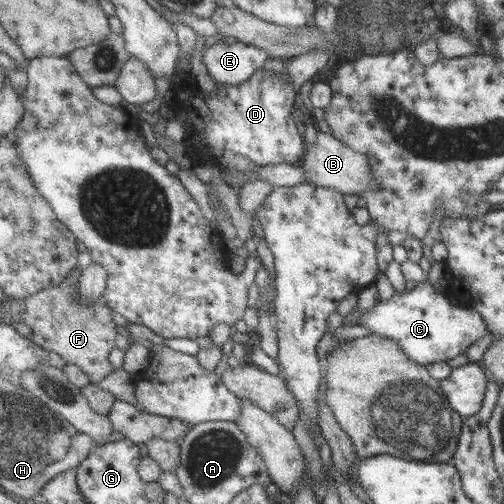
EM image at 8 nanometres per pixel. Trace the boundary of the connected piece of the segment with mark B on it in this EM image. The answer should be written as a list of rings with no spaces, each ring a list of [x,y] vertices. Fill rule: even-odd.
[[[319,130],[314,144],[306,149],[301,164],[307,172],[308,182],[336,189],[342,194],[355,194],[360,197],[362,191],[379,189],[379,184],[371,176],[370,161],[364,155],[346,147],[331,134],[324,134]]]

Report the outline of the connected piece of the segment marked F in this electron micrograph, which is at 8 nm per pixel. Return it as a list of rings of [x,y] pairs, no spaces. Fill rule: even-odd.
[[[67,279],[60,286],[54,289],[46,289],[22,302],[26,307],[26,312],[23,316],[24,321],[33,329],[34,336],[31,338],[38,344],[48,350],[59,352],[68,364],[77,365],[88,374],[92,383],[99,383],[106,376],[110,375],[112,364],[108,362],[108,352],[116,346],[116,326],[110,318],[110,305],[107,301],[101,299],[95,304],[81,304],[79,298],[78,282],[74,283]]]

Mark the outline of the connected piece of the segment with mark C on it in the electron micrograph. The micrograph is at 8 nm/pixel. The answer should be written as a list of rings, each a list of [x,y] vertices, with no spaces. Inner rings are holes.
[[[428,281],[416,284],[414,289],[404,293],[395,293],[388,300],[380,299],[374,308],[365,310],[357,318],[357,324],[369,328],[372,335],[395,340],[412,362],[424,367],[460,356],[489,332],[480,312],[470,307],[453,305],[444,292],[438,293]]]

